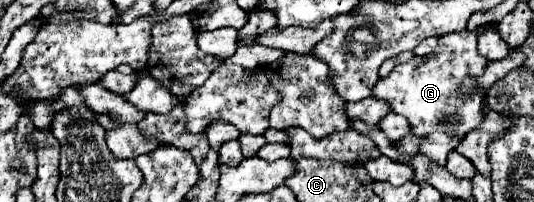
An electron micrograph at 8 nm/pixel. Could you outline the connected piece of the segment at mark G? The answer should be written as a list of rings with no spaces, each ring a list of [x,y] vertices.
[[[469,30],[455,32],[441,36],[429,56],[415,56],[411,62],[395,66],[387,78],[381,78],[373,86],[373,96],[385,100],[395,114],[405,116],[413,134],[427,136],[421,144],[421,154],[445,166],[447,154],[457,146],[457,140],[483,120],[483,94],[459,96],[457,88],[465,76],[481,74],[485,64],[487,60],[477,52],[477,34]]]

